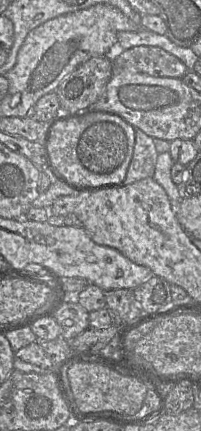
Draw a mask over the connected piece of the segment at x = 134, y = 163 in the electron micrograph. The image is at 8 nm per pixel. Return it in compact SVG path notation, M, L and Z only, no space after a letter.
M136 128L132 159L125 179L118 185L128 185L144 178L153 177L158 154L153 137Z

